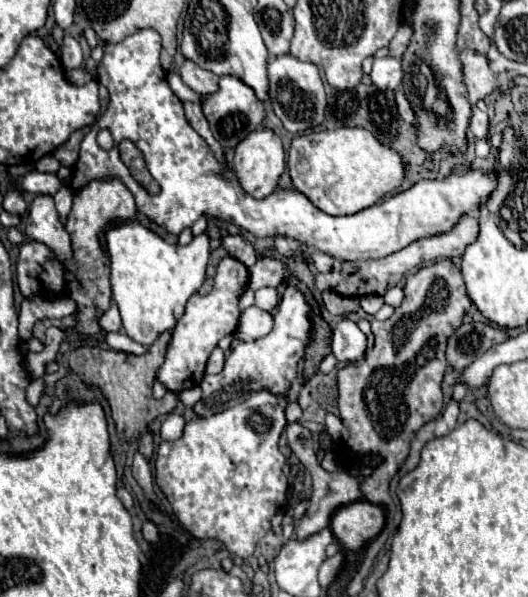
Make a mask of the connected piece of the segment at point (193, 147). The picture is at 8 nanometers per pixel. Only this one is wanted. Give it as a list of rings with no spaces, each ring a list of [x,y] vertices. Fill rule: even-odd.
[[[139,29],[117,45],[105,45],[105,55],[97,65],[97,81],[107,87],[111,101],[107,111],[83,137],[79,161],[73,169],[69,187],[83,187],[95,177],[119,177],[133,193],[137,209],[173,235],[179,235],[185,227],[191,227],[201,213],[209,213],[211,217],[217,215],[225,221],[231,221],[257,237],[293,237],[307,247],[319,249],[343,261],[377,259],[391,255],[417,239],[449,233],[463,215],[485,205],[497,187],[497,171],[453,169],[445,177],[423,179],[413,187],[391,195],[389,199],[345,217],[323,213],[295,189],[281,189],[273,191],[273,195],[265,199],[253,199],[243,191],[229,167],[217,163],[205,139],[189,125],[181,101],[167,85],[165,71],[159,63],[159,53],[161,37],[155,29]],[[103,129],[109,129],[115,141],[115,147],[109,153],[97,145],[97,133]],[[123,139],[133,141],[143,153],[149,173],[161,187],[159,195],[153,197],[145,193],[131,177],[117,149]]]

